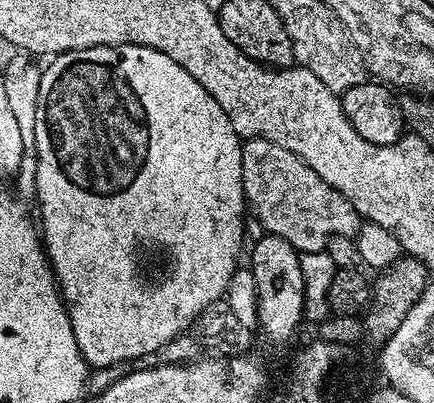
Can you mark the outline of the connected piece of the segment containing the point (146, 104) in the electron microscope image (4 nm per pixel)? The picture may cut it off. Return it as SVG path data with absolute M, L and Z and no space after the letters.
M129 43L121 47L91 47L66 51L49 63L52 64L48 68L45 66L41 74L34 128L37 155L34 196L40 202L38 227L68 313L74 341L85 363L92 369L118 366L161 349L168 341L185 334L205 311L225 298L232 274L241 262L240 250L246 244L242 140L234 125L230 125L230 117L226 117L222 105L218 105L218 101L214 101L214 97L210 97L210 93L206 93L206 89L202 89L202 85L198 85L182 65L178 65L178 61L170 61L170 57L166 57L166 53L158 53L158 49Z

